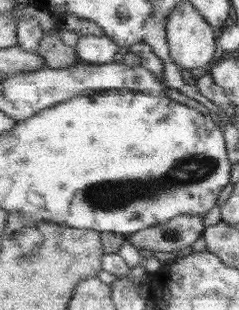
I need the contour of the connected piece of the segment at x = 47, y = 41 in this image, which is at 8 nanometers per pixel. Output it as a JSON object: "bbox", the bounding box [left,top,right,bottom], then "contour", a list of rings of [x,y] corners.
{"bbox":[36,30,78,68],"contour":[[[59,30],[43,33],[37,44],[36,53],[40,54],[48,68],[68,68],[78,60],[73,47],[60,41]]]}

